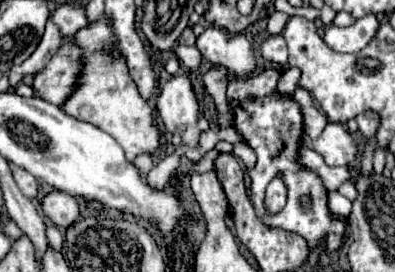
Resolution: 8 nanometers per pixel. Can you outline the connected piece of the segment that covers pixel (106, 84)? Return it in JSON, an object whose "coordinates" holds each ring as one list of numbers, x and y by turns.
{"coordinates":[[104,16,104,18,98,18,96,22,88,22,86,26,82,26,76,34,74,34,74,44,80,48,80,60,82,60,82,68,76,76,76,86,74,86,74,92,66,98,66,102,60,106,62,112,66,112,68,116,74,116,78,120,84,120,84,122,90,122,90,124,96,124,98,128,102,128,104,132,108,132,126,152,128,160,134,162,136,156,140,154,150,154,154,156,160,148,160,130,158,130,158,122,156,122,156,116,154,116,154,110,150,108,150,104,140,96,138,92,138,86,136,82,132,80,130,72,128,72,128,62,126,58,120,54,116,56,118,52,118,38,114,34,114,26,112,26,112,18,110,16]]}

